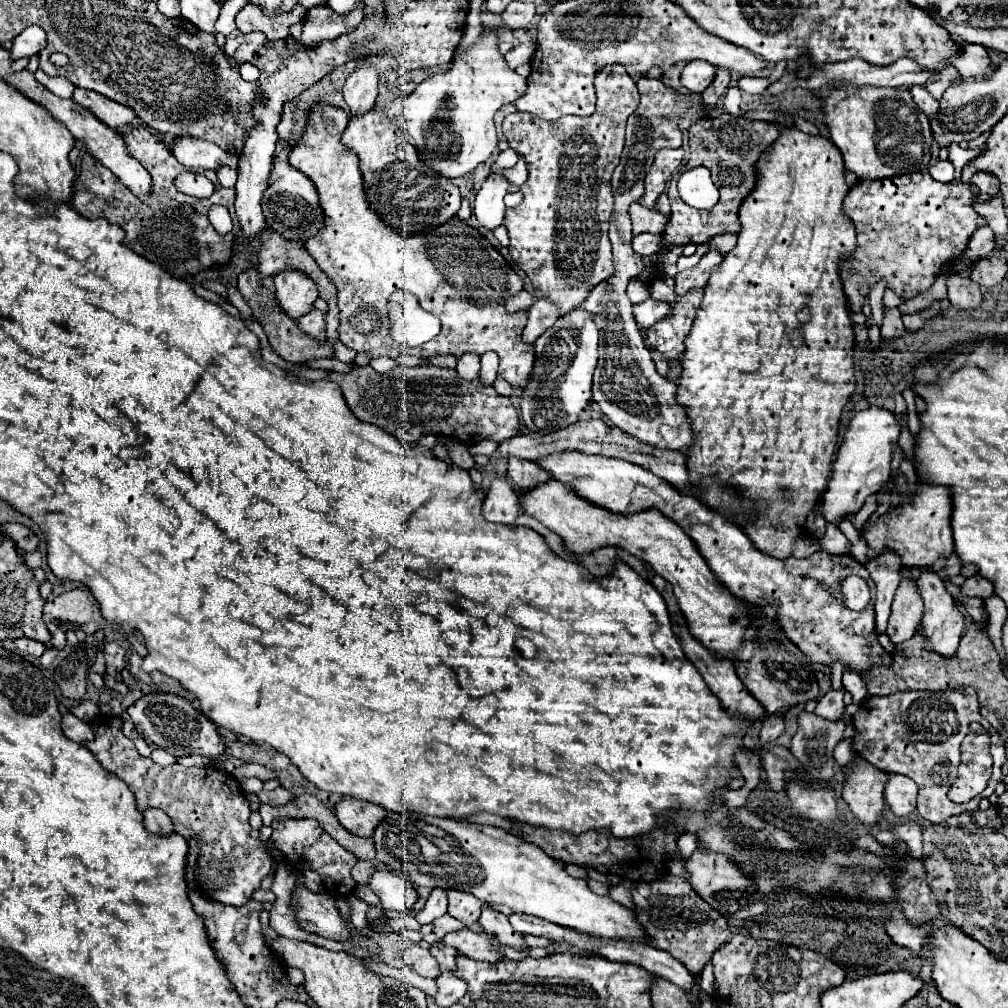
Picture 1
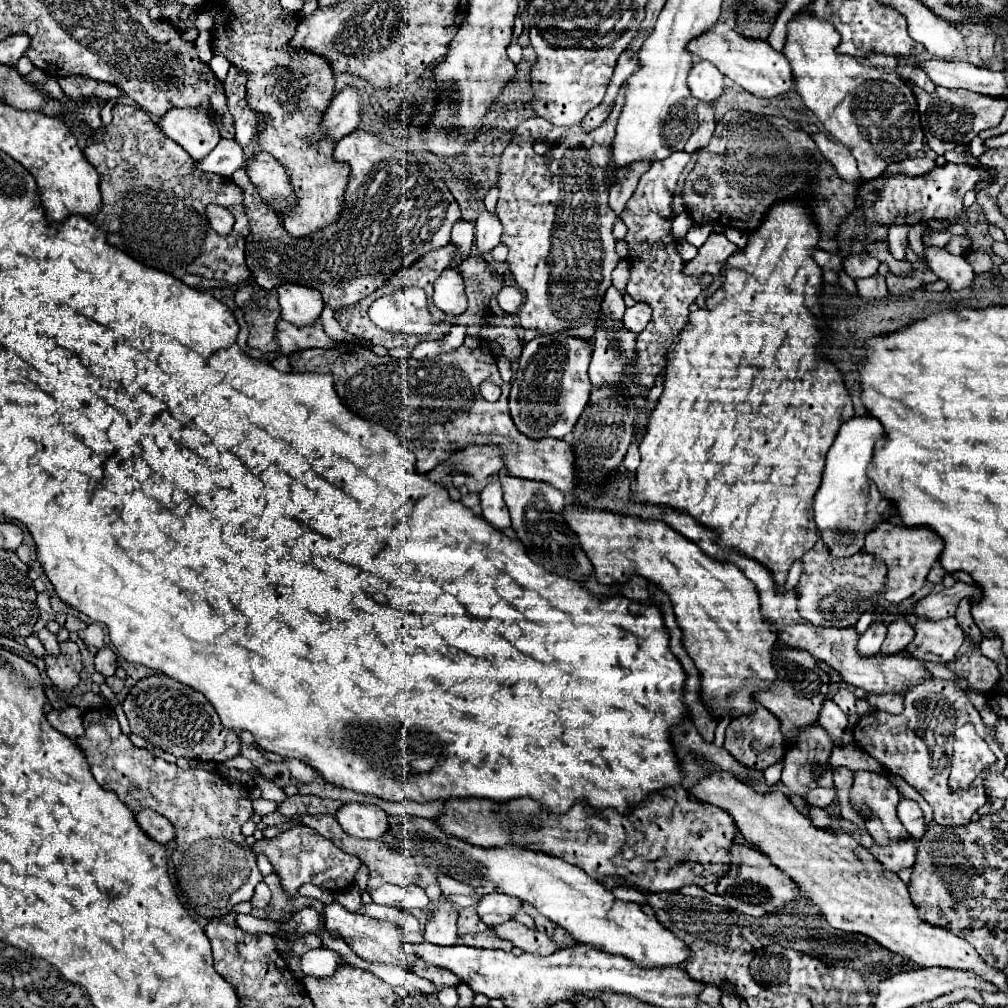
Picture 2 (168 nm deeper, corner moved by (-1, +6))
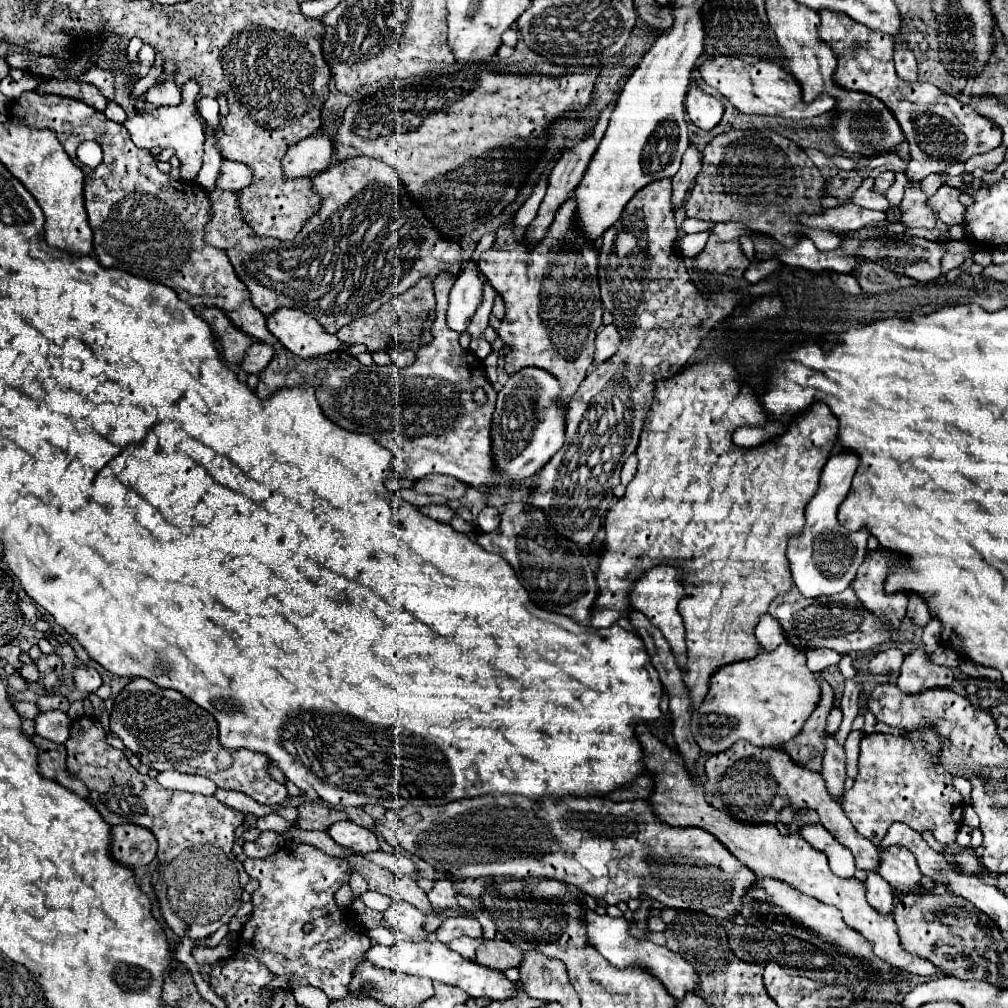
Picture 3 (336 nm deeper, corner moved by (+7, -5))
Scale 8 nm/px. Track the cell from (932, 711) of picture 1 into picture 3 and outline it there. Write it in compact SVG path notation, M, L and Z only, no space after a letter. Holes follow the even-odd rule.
M914 728L904 736L866 734L860 742L858 778L848 790L848 800L846 794L842 798L842 810L856 832L878 846L892 822L904 822L916 832L932 830L938 842L954 844L962 826L962 796L952 786L954 776L942 768L940 752L942 736L934 728Z

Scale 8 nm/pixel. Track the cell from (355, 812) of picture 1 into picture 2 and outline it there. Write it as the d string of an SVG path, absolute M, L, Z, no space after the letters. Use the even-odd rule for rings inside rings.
M346 803L338 809L336 819L348 835L360 839L380 839L388 829L388 815L376 805Z

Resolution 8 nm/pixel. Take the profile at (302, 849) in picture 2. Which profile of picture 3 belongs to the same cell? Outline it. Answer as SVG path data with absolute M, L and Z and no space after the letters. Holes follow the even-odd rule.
M286 844L266 858L246 858L244 870L250 878L256 878L260 882L260 888L252 894L254 912L244 924L244 930L240 934L242 942L238 942L236 954L252 954L272 970L274 980L266 986L266 990L262 990L262 996L272 998L276 988L292 990L300 984L310 984L322 988L330 1000L344 998L348 994L348 984L352 980L350 974L354 966L364 958L364 952L370 948L370 938L362 931L353 913L349 909L340 910L334 902L334 892L350 880L350 864L324 854L312 844ZM306 922L314 924L314 930L310 934L304 934L302 930Z

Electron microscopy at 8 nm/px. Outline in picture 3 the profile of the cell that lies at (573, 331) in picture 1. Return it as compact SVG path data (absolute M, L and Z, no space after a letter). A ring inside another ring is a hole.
M522 368L522 372L510 376L498 392L496 410L492 414L492 456L508 480L522 482L534 476L558 452L558 448L562 448L566 434L566 408L558 408L558 404L554 404L554 396L558 396L558 378L550 376L550 372L542 372L542 368Z

